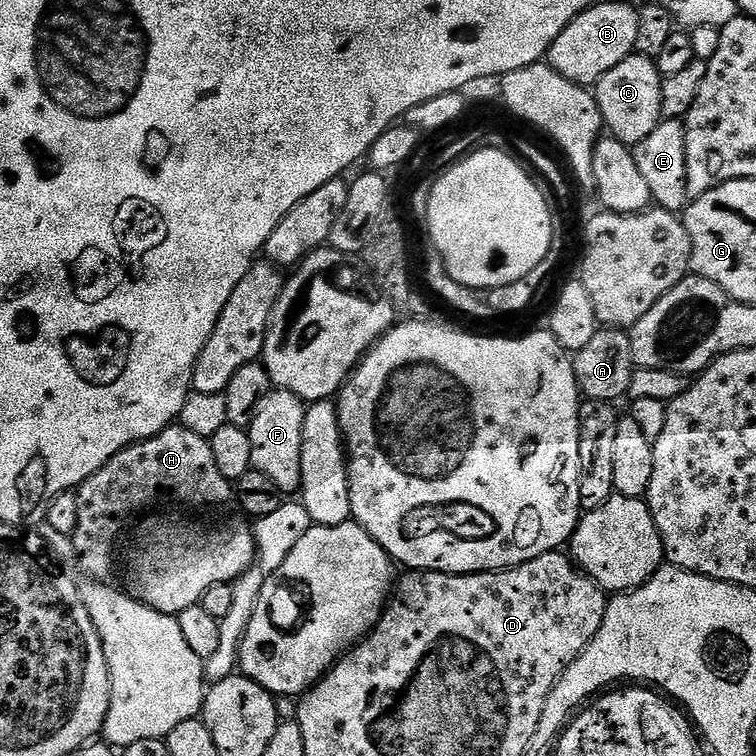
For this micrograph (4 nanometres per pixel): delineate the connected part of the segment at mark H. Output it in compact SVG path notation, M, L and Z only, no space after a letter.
M177 422L114 454L114 458L110 458L110 462L106 462L102 470L90 474L90 478L80 483L75 493L78 498L78 526L71 536L74 560L80 563L85 577L104 582L109 579L112 563L116 560L116 539L131 516L136 516L143 508L152 508L163 500L173 500L176 504L193 504L196 508L204 508L207 504L224 504L233 499L234 484L233 481L222 478L222 473L218 471L211 439L202 434L194 434L194 430L186 430L183 424Z

